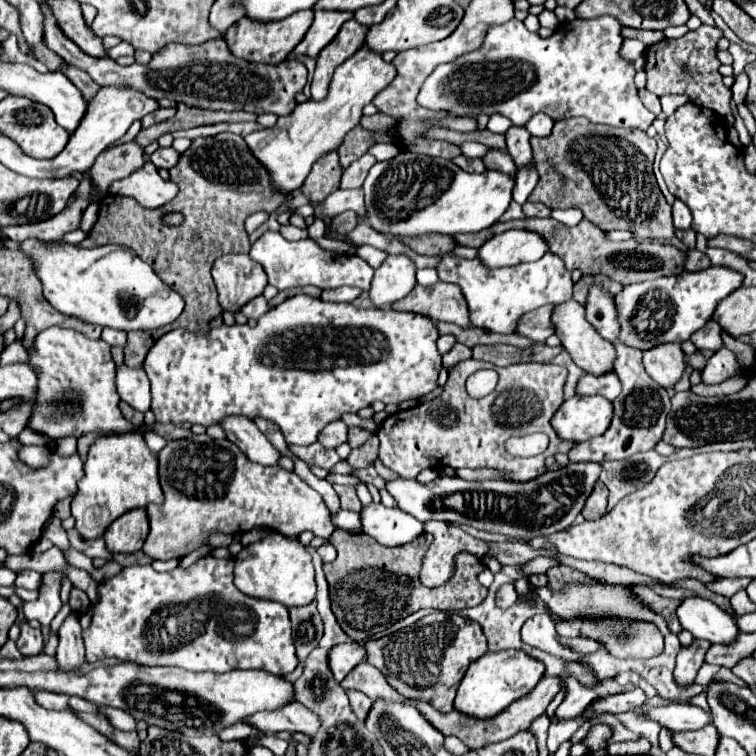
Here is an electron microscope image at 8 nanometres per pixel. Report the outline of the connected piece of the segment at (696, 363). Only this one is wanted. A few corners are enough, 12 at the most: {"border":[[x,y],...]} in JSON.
{"border":[[700,350],[684,356],[686,366],[692,370],[702,370],[706,358]]}

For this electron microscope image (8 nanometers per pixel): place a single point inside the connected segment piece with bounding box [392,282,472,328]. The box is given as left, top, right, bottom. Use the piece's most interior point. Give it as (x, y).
(443, 303)

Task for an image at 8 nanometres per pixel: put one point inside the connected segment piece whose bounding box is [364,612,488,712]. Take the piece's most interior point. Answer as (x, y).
(433, 672)

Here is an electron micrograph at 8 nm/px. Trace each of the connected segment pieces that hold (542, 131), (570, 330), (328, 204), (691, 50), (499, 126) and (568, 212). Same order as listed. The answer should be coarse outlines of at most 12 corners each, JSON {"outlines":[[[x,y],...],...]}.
{"outlines":[[[536,114],[526,130],[532,136],[548,136],[554,120]],[[576,300],[554,306],[552,324],[576,366],[606,374],[614,346]],[[362,188],[336,190],[316,216],[336,216],[354,210],[366,220]],[[700,26],[646,48],[646,90],[688,94],[734,124],[714,54]],[[500,114],[490,116],[488,130],[506,134],[512,122]],[[578,208],[552,210],[552,218],[576,226],[582,220]]]}

